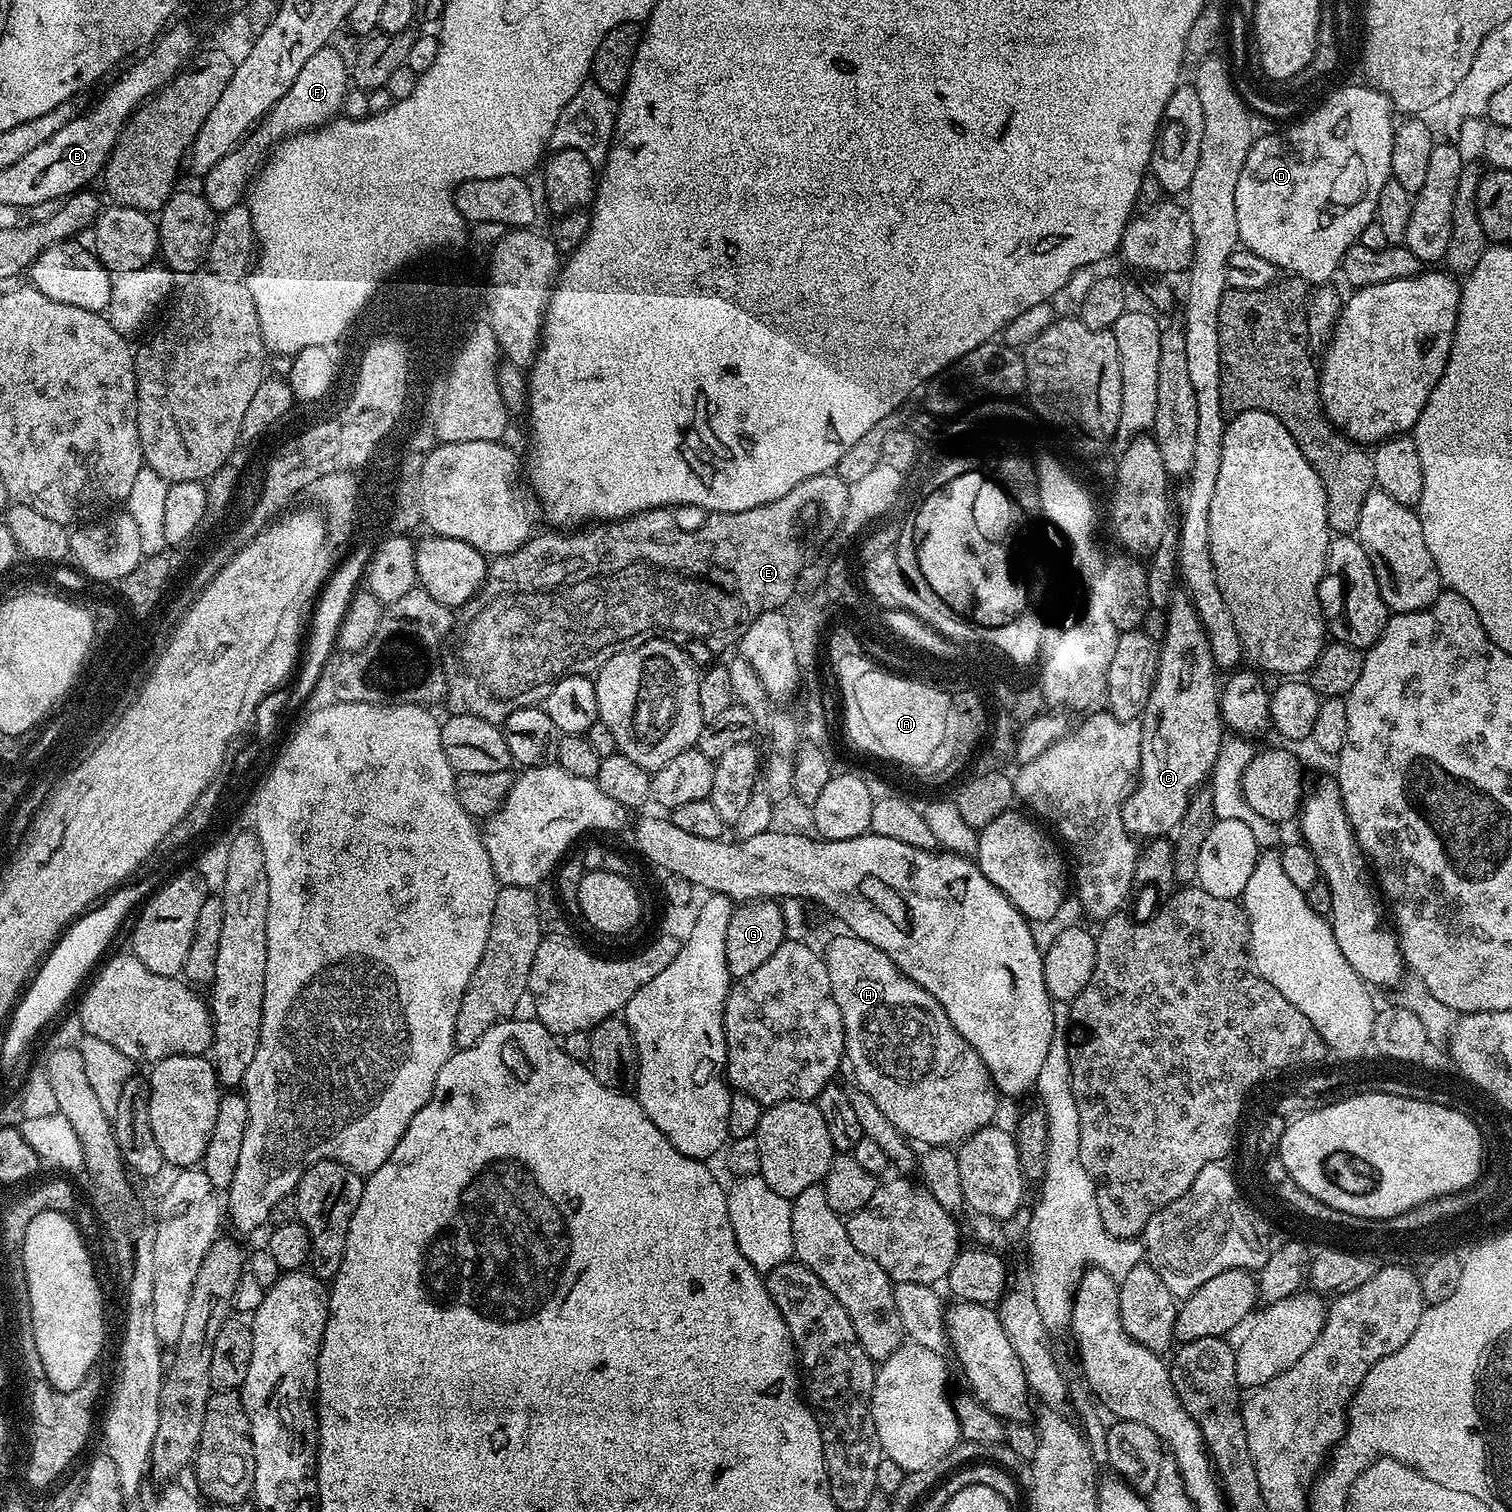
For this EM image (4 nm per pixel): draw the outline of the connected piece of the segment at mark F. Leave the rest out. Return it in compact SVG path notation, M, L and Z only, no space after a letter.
M335 46L318 50L302 66L298 78L282 94L282 98L270 109L258 127L247 137L248 152L244 146L237 146L230 154L218 158L208 172L203 173L204 188L202 195L216 213L230 210L230 206L241 203L250 187L250 181L259 173L270 149L287 136L321 127L341 115L344 95L350 89L350 64Z

